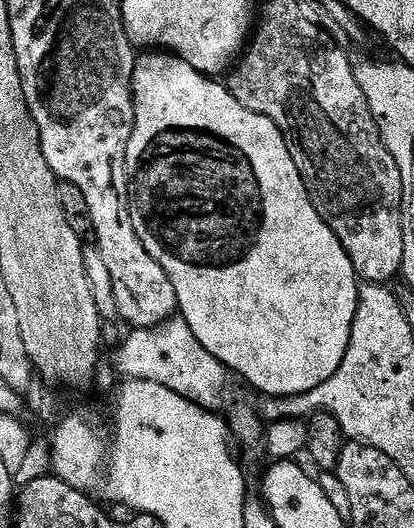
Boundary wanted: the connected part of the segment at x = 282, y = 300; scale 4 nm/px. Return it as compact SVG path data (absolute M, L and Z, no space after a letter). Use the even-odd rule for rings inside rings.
M144 52L137 57L132 77L132 107L134 124L124 161L130 175L130 220L134 220L134 232L138 240L142 240L146 252L150 252L150 256L162 264L162 272L170 276L179 317L190 324L190 332L198 336L198 344L202 344L210 356L227 366L235 377L237 374L245 378L258 393L269 394L269 399L299 396L318 388L318 384L326 384L326 380L338 372L342 356L346 356L361 283L354 272L354 264L350 264L350 256L346 256L346 248L342 248L326 220L318 216L318 208L314 208L306 184L302 184L302 176L298 168L294 168L294 160L290 160L290 148L286 148L280 129L266 116L238 104L223 81L198 72L171 52Z

